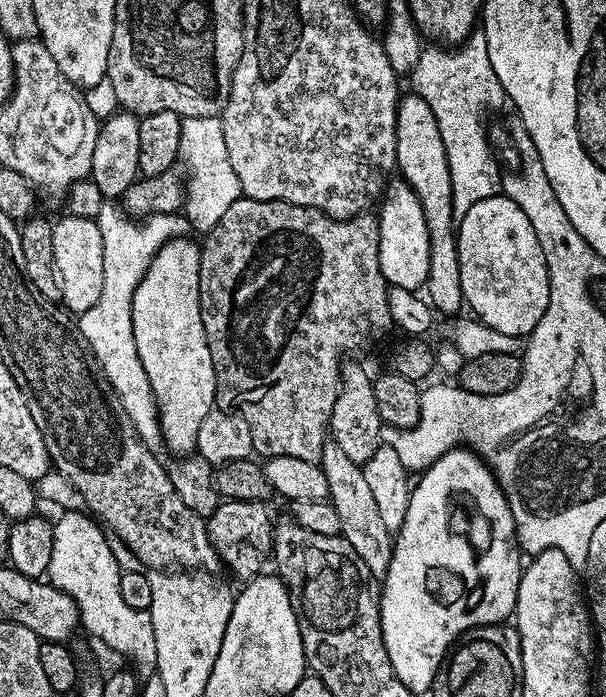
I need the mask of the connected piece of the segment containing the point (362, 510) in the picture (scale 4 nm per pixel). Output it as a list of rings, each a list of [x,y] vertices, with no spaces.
[[[334,442],[325,443],[318,463],[326,474],[328,500],[334,510],[338,512],[338,518],[341,519],[339,535],[343,536],[346,542],[350,542],[350,546],[354,546],[354,551],[358,554],[358,558],[362,558],[362,562],[366,562],[370,574],[382,578],[390,566],[394,536],[393,533],[386,530],[386,526],[378,514],[378,506],[374,502],[370,485],[364,477],[363,467],[350,462],[350,458],[346,458],[342,446],[338,446]]]

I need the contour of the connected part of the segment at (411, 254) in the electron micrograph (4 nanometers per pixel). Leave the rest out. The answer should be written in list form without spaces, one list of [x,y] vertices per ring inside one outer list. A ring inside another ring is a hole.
[[[402,178],[393,179],[382,193],[379,208],[380,273],[391,286],[402,286],[411,292],[423,289],[430,274],[430,234],[426,230],[426,214],[422,214],[422,202],[418,202],[418,194],[414,194],[414,190]]]

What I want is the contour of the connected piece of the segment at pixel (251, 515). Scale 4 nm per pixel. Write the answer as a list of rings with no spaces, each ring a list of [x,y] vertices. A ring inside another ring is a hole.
[[[224,500],[214,510],[212,516],[207,517],[208,537],[214,546],[214,550],[220,555],[220,563],[225,569],[229,568],[240,582],[247,582],[254,576],[261,575],[265,571],[264,563],[269,563],[272,556],[272,533],[274,531],[274,519],[268,513],[269,505],[258,500]]]

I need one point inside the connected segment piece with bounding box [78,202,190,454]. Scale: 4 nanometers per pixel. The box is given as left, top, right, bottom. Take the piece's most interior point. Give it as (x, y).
(129, 244)

